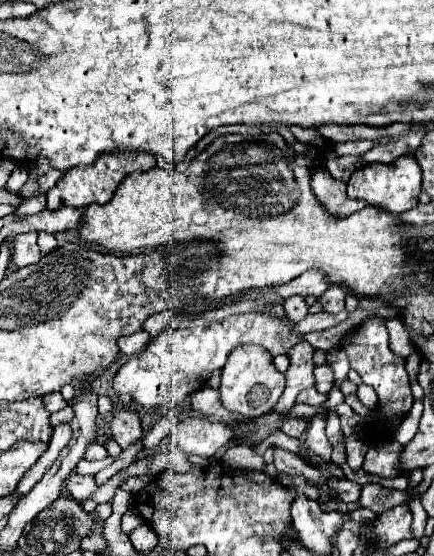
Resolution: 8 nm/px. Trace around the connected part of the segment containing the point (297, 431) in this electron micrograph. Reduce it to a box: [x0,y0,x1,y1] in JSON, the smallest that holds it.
[282,418,308,438]

